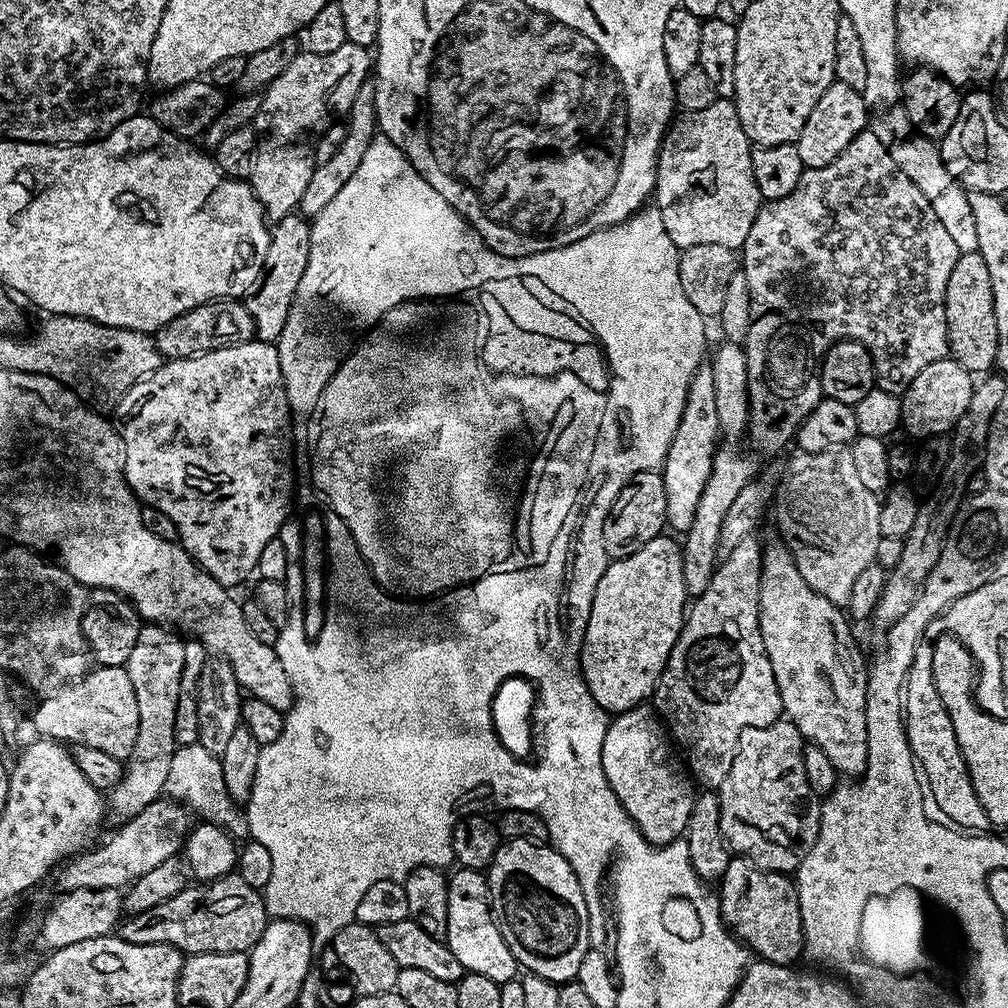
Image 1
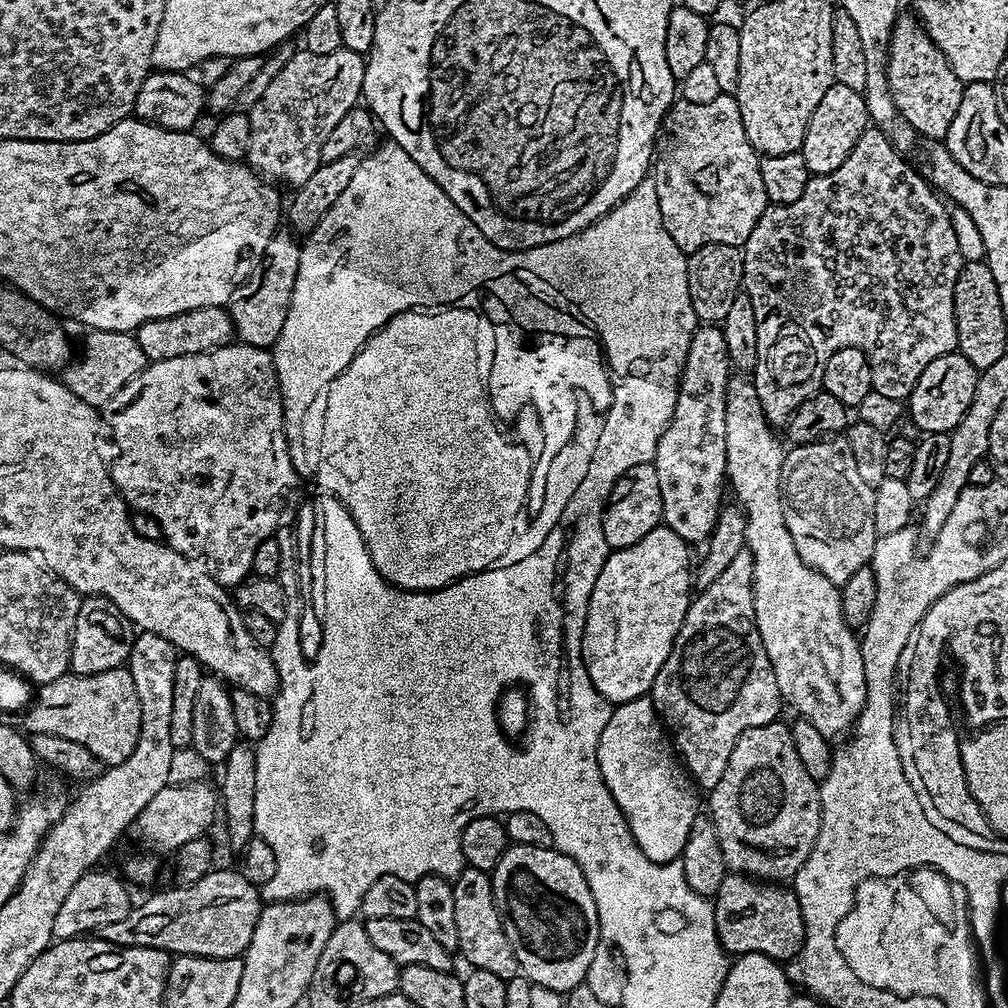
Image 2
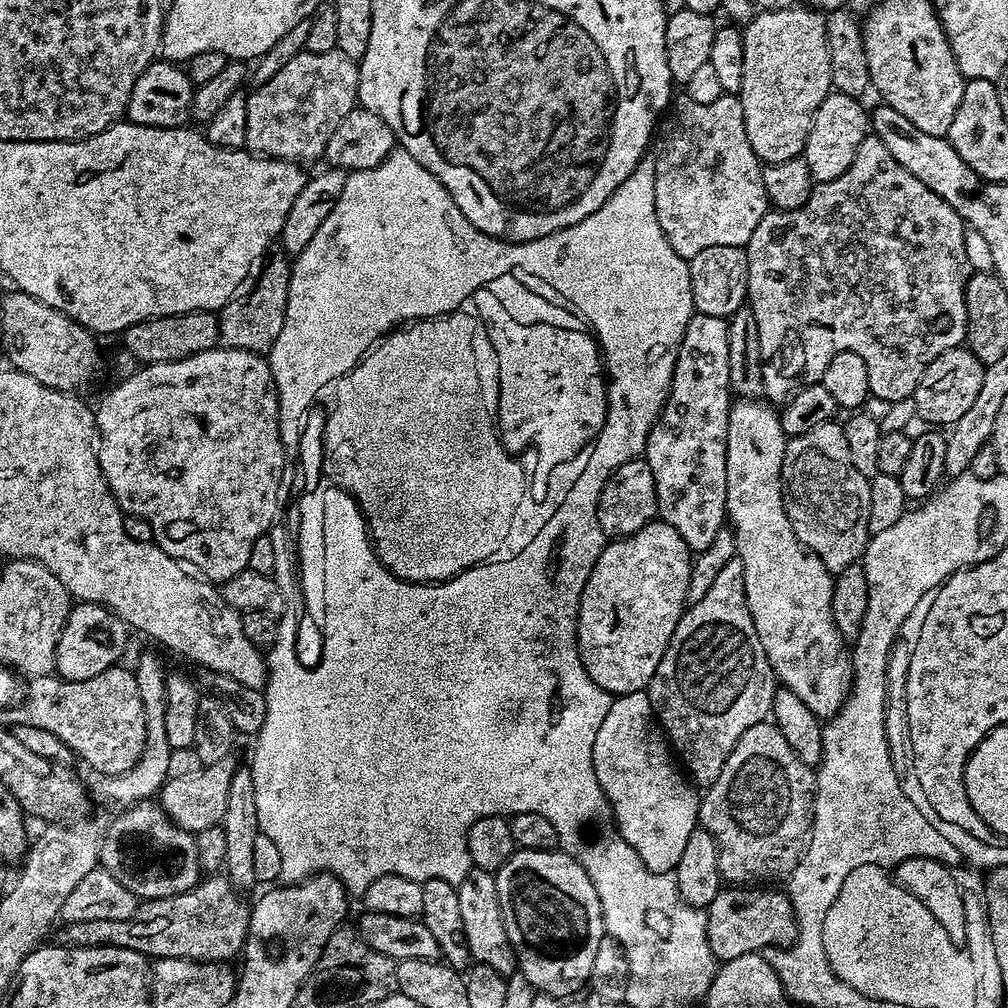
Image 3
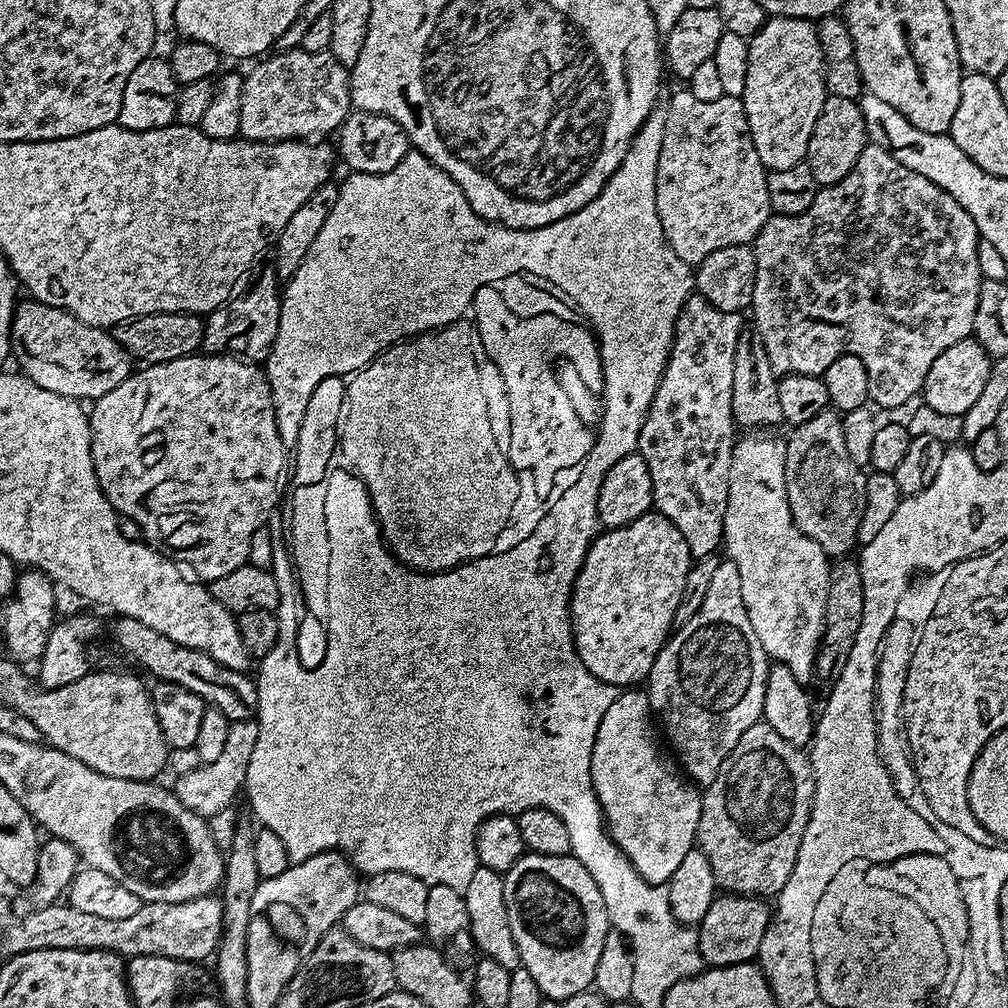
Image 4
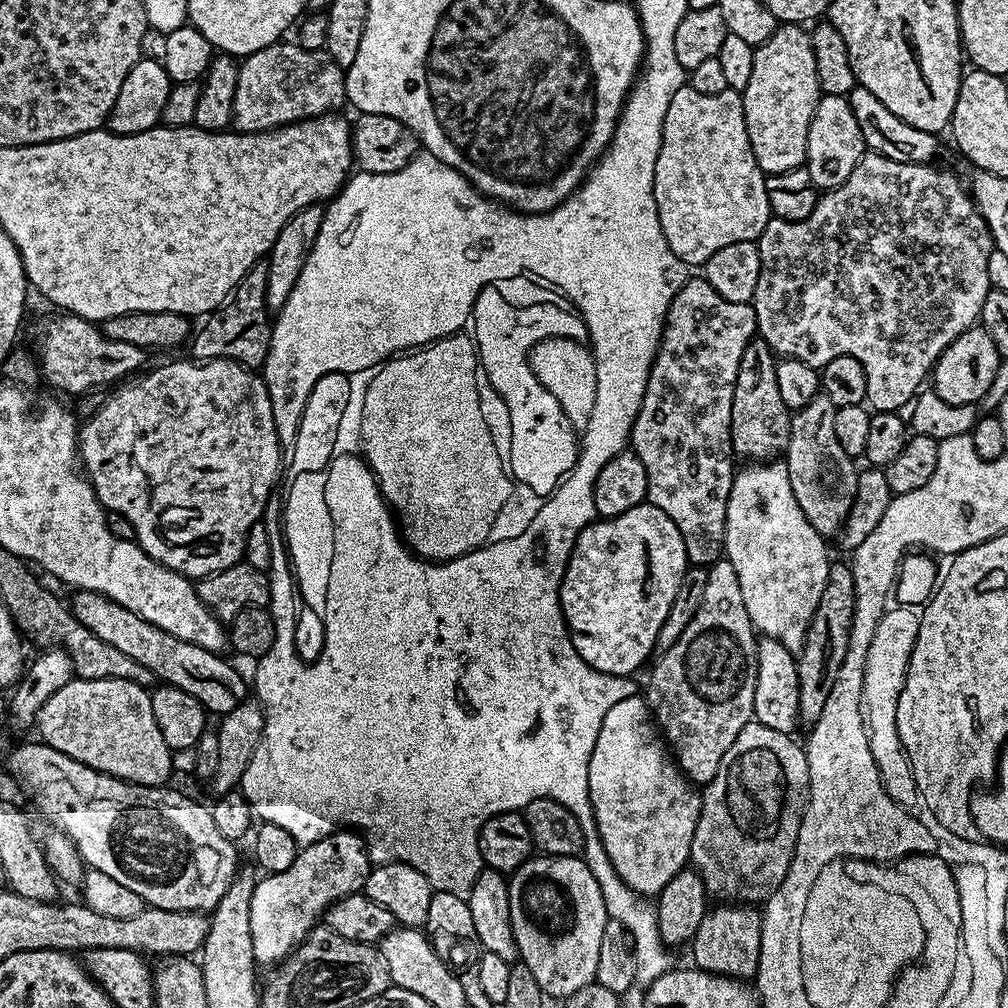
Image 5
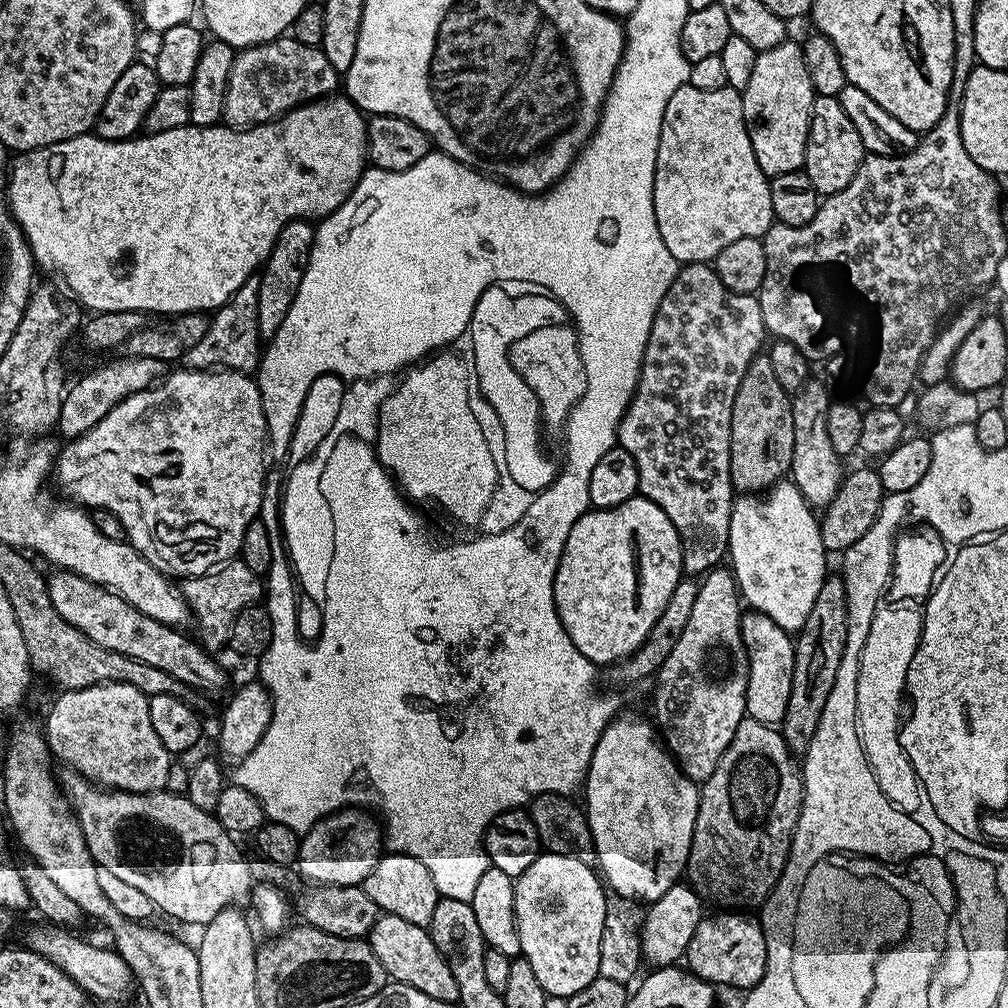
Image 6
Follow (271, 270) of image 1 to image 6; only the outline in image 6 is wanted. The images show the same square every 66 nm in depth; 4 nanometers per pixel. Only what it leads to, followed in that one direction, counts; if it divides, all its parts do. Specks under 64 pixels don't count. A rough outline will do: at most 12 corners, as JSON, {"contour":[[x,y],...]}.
{"contour":[[259,275],[211,313],[188,370],[255,373]]}

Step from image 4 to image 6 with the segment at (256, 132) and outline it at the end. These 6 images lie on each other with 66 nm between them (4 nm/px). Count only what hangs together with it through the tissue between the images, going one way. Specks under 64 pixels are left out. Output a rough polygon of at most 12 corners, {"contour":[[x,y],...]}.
{"contour":[[288,34],[241,48],[223,123],[267,124],[341,73]]}

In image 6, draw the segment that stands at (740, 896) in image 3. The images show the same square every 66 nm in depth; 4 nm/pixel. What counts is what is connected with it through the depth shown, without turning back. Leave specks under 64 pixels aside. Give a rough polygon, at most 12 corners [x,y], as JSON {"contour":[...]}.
{"contour":[[744,910],[705,915],[684,952],[713,986],[766,974],[764,927]]}

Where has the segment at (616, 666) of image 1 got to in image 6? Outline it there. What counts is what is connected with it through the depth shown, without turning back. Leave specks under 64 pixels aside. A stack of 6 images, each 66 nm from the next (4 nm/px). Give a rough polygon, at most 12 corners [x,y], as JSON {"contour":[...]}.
{"contour":[[652,500],[589,510],[554,578],[588,661],[633,656],[680,585]]}

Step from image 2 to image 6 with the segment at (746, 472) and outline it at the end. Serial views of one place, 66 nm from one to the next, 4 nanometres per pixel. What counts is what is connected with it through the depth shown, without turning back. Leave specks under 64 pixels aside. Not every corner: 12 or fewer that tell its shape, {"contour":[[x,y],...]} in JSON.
{"contour":[[791,479],[733,499],[743,603],[799,633],[829,571]]}

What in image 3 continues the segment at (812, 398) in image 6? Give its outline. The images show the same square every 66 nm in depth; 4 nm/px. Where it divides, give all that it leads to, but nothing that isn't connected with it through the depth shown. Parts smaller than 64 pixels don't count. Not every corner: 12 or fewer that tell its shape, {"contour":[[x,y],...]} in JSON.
{"contour":[[831,420],[793,436],[783,500],[837,573],[870,539],[869,477]]}

